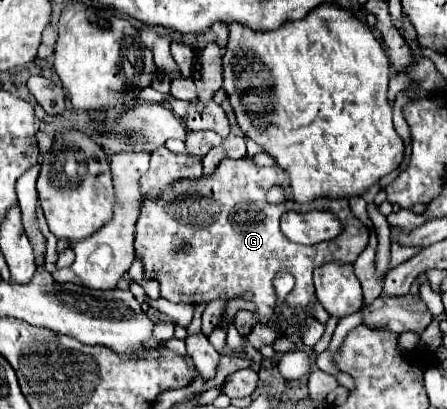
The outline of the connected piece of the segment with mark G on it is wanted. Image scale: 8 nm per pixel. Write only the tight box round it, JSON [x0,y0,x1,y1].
[136,157,368,335]

